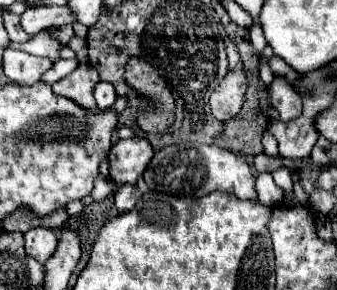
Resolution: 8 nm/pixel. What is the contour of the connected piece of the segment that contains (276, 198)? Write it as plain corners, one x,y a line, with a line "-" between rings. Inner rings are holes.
263,173
256,178
256,192
258,193
258,201
266,207
276,207
280,201
284,199
284,190
276,187
276,183
272,181
271,173

